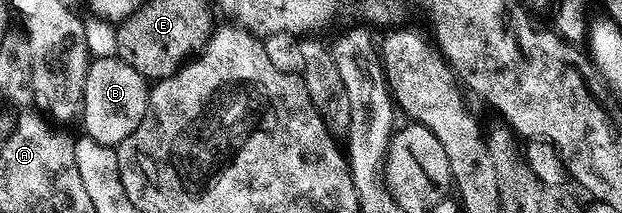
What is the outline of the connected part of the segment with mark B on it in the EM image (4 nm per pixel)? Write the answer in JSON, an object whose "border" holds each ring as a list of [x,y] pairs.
{"border":[[[113,55],[94,58],[89,64],[88,75],[85,76],[81,108],[86,136],[104,145],[120,145],[142,122],[149,105],[149,90],[148,80],[120,58]]]}

